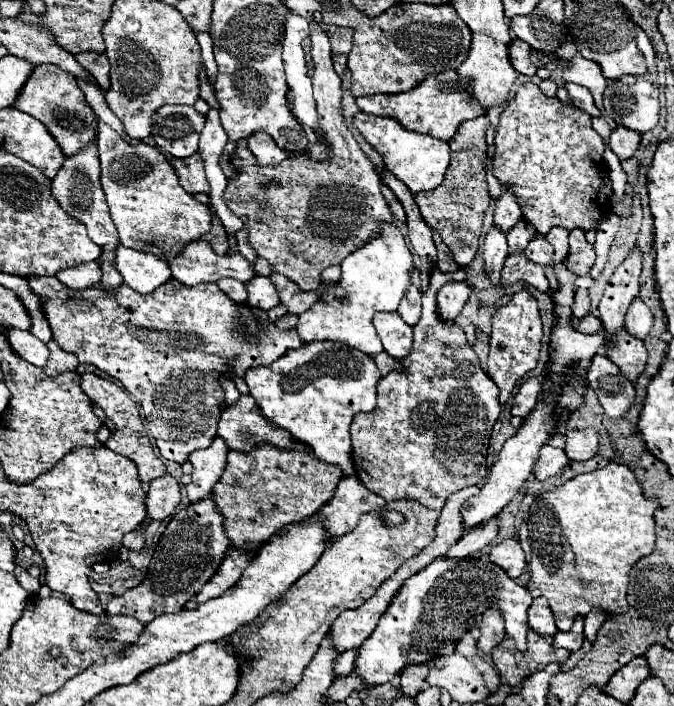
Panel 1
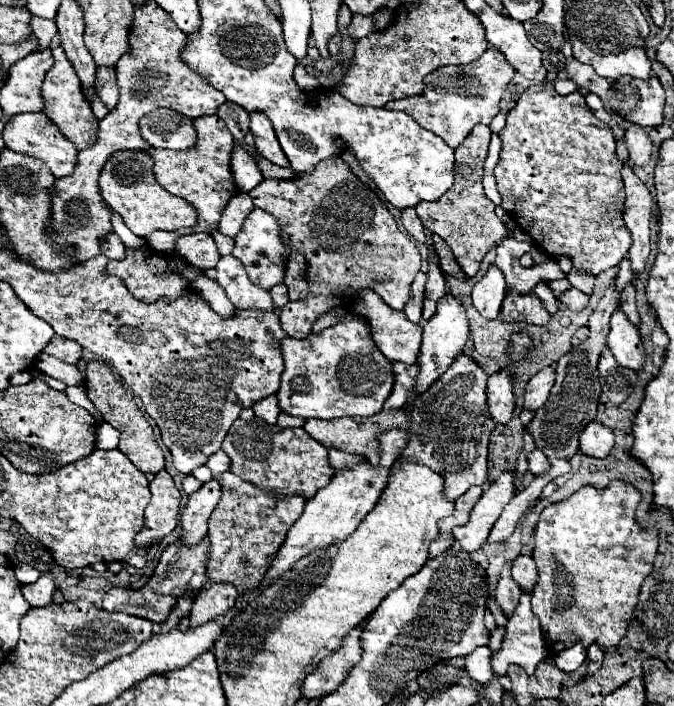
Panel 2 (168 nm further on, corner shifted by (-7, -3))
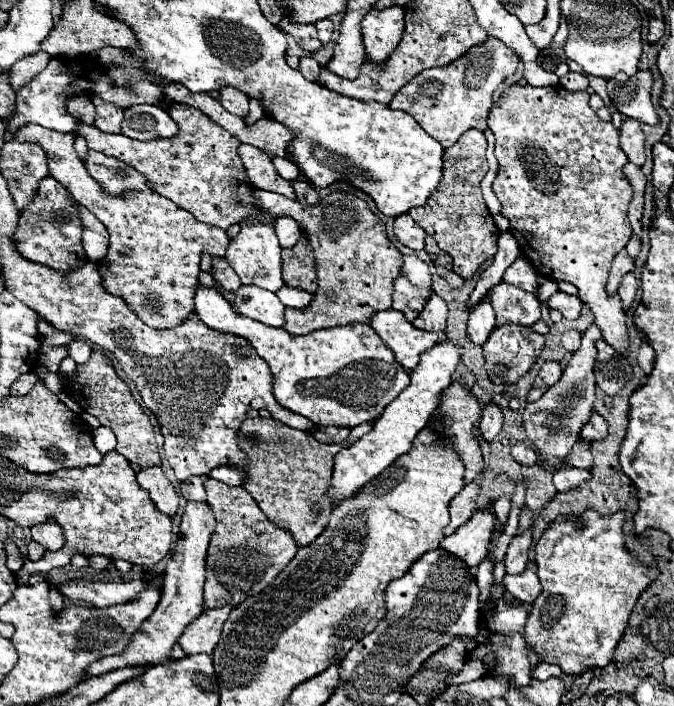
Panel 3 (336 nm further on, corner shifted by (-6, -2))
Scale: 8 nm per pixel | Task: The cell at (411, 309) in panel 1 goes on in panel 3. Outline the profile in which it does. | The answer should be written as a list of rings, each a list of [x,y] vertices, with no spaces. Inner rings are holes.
[[[403,255],[401,273],[393,281],[393,309],[401,311],[405,315],[405,319],[409,319],[413,323],[433,293],[431,283],[433,283],[433,279],[429,273],[429,265],[425,261],[421,261],[417,255]]]

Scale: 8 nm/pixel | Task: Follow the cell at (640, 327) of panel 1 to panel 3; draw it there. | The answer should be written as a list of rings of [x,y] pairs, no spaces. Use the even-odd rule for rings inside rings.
[[[627,273],[627,275],[623,277],[623,281],[621,281],[621,285],[619,285],[617,291],[619,291],[619,297],[621,297],[621,301],[623,301],[623,307],[629,309],[631,303],[633,303],[633,299],[635,299],[635,291],[637,291],[635,275],[633,275],[633,273]]]

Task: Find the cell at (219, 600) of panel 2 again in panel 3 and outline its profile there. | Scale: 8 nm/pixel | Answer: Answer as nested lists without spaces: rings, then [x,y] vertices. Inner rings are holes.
[[[219,607],[219,609],[209,609],[203,611],[201,617],[189,623],[185,633],[179,637],[179,645],[185,651],[185,655],[197,655],[197,653],[207,653],[211,655],[217,641],[219,633],[223,629],[223,623],[227,621],[231,613],[231,607]]]

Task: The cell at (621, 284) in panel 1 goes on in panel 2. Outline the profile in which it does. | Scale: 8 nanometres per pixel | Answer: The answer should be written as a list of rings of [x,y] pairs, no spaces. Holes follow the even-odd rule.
[[[626,162],[622,168],[622,180],[626,188],[626,202],[624,202],[624,224],[632,234],[632,246],[628,250],[632,274],[638,278],[650,254],[650,208],[652,208],[652,194],[648,192],[646,184],[632,172],[630,164]]]

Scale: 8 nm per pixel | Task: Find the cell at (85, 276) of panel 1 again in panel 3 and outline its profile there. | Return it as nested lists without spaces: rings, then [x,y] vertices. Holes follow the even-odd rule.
[[[27,125],[17,135],[17,141],[35,141],[47,155],[49,175],[53,175],[77,203],[87,207],[107,227],[111,235],[105,259],[97,263],[101,287],[127,301],[133,313],[153,329],[175,329],[193,313],[193,293],[197,291],[199,261],[203,253],[225,257],[227,233],[213,225],[205,225],[179,209],[173,201],[153,191],[129,191],[113,197],[87,173],[81,157],[73,149],[75,133],[59,133],[41,125]]]

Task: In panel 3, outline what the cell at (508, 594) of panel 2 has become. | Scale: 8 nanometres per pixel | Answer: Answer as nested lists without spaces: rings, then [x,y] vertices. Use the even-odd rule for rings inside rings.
[[[527,529],[511,539],[507,555],[505,555],[505,569],[509,575],[521,575],[527,569],[531,545],[533,545],[531,529]]]

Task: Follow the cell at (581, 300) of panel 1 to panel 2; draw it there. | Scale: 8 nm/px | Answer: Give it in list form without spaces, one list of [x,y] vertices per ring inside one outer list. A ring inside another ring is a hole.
[[[570,288],[570,290],[566,290],[558,300],[560,300],[560,302],[564,302],[564,304],[568,306],[568,310],[582,312],[582,310],[588,306],[590,296],[588,296],[588,294],[584,294],[584,292],[580,292],[580,290],[576,290],[576,288]]]

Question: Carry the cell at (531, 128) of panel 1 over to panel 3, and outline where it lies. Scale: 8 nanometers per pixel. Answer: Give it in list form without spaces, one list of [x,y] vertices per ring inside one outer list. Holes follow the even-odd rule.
[[[511,85],[509,89],[505,89],[499,97],[499,101],[493,103],[493,109],[489,113],[489,129],[495,135],[495,157],[499,161],[499,173],[497,179],[493,183],[493,191],[497,195],[497,199],[501,201],[503,209],[501,215],[509,219],[509,231],[513,233],[513,237],[519,241],[519,247],[523,251],[523,255],[531,261],[531,265],[537,269],[537,273],[541,277],[547,279],[555,279],[555,281],[569,281],[577,287],[577,297],[591,309],[593,317],[595,317],[595,325],[601,329],[603,339],[617,351],[625,351],[629,347],[629,335],[627,335],[627,325],[625,325],[625,311],[621,307],[621,299],[619,295],[609,295],[605,285],[607,285],[607,275],[611,269],[611,261],[617,255],[617,251],[621,247],[627,245],[629,237],[631,237],[631,225],[627,219],[627,209],[629,209],[629,201],[631,201],[631,185],[629,179],[623,173],[623,165],[627,163],[627,157],[623,153],[623,149],[619,147],[619,131],[613,127],[613,123],[605,123],[601,121],[595,111],[589,107],[589,93],[587,91],[567,91],[561,85],[555,87],[531,87],[531,85]]]

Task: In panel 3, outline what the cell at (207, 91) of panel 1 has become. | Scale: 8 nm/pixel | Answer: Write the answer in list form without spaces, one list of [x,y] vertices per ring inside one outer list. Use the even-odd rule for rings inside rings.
[[[241,145],[239,147],[239,155],[245,163],[245,169],[247,169],[247,175],[251,179],[251,183],[257,187],[257,189],[265,189],[265,191],[275,191],[275,193],[281,193],[289,199],[295,199],[295,193],[293,193],[293,185],[289,181],[285,181],[273,167],[271,163],[271,157],[257,151],[255,147],[249,147],[249,145]]]

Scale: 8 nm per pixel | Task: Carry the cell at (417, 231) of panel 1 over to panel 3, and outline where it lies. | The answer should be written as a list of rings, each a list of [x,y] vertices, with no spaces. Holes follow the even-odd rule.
[[[433,293],[425,309],[421,311],[421,315],[413,321],[413,325],[423,331],[439,333],[439,331],[445,331],[445,319],[447,319],[447,305],[439,295]]]

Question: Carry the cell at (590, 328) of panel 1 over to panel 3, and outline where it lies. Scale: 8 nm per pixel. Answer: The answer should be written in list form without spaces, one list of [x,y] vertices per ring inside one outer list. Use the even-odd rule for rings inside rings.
[[[565,331],[561,335],[561,343],[567,351],[577,351],[579,349],[579,341],[581,341],[581,333],[579,331]]]

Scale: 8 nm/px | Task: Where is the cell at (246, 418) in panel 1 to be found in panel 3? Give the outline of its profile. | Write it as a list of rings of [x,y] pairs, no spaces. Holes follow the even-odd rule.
[[[245,419],[237,433],[239,447],[251,461],[247,483],[243,487],[259,503],[261,511],[273,525],[287,529],[293,535],[297,547],[305,547],[315,541],[329,523],[333,505],[325,501],[325,489],[329,489],[333,457],[341,449],[353,445],[353,441],[363,437],[367,431],[371,431],[371,427],[373,423],[357,425],[355,429],[351,429],[349,437],[343,443],[319,443],[311,433],[291,429],[275,419]],[[317,505],[321,505],[321,509],[317,509]]]

